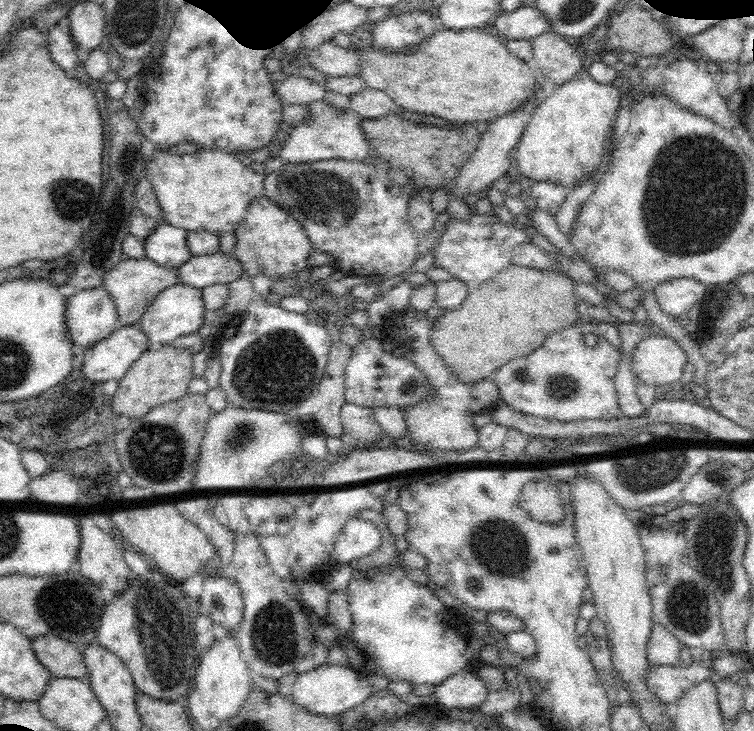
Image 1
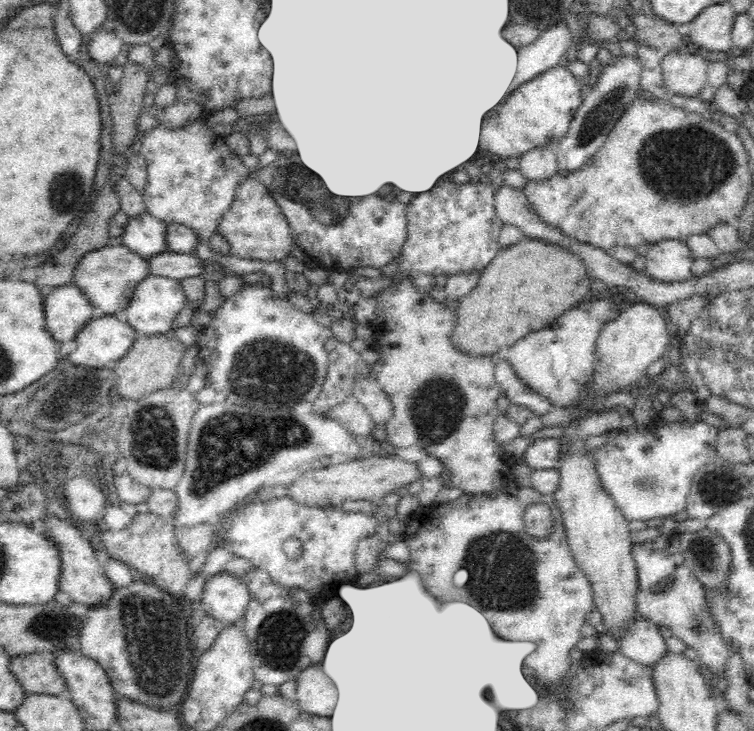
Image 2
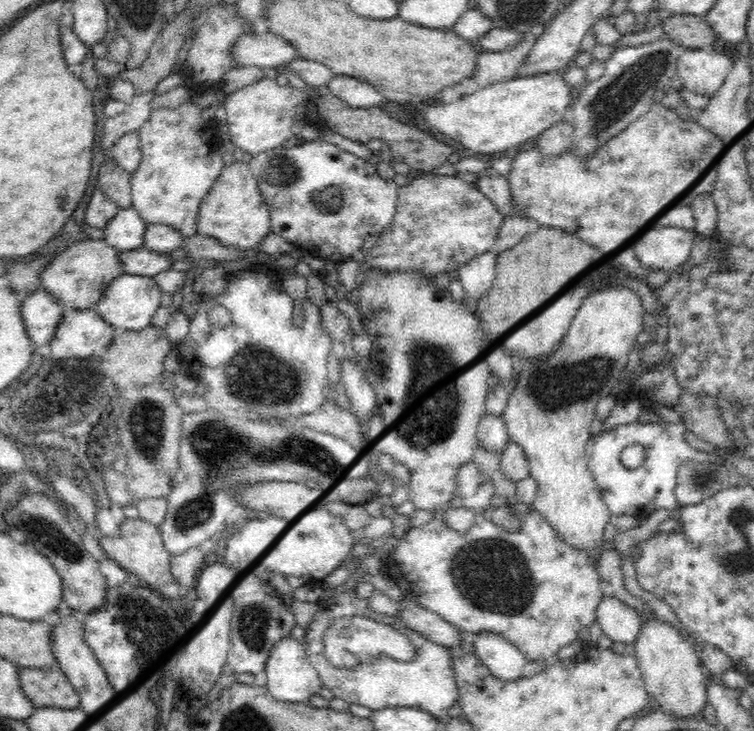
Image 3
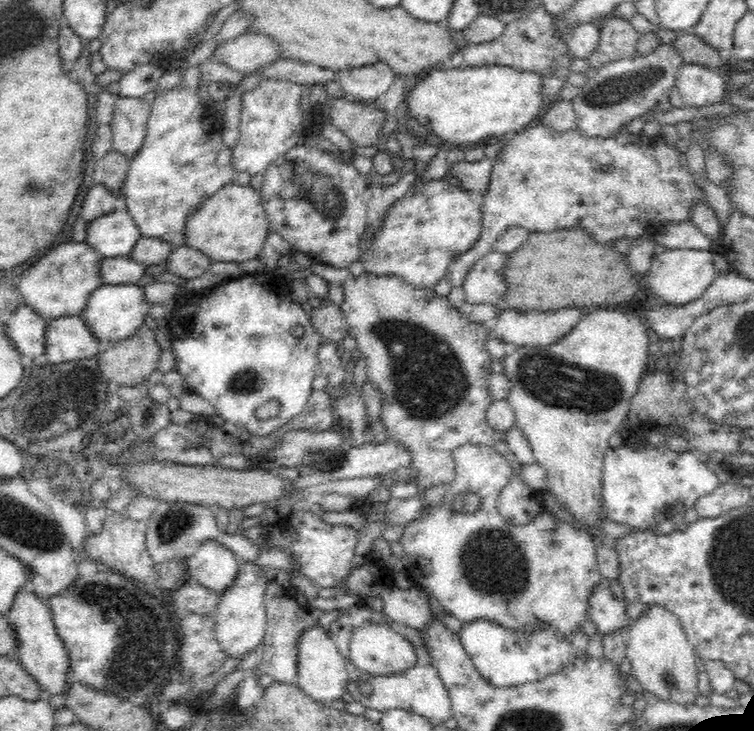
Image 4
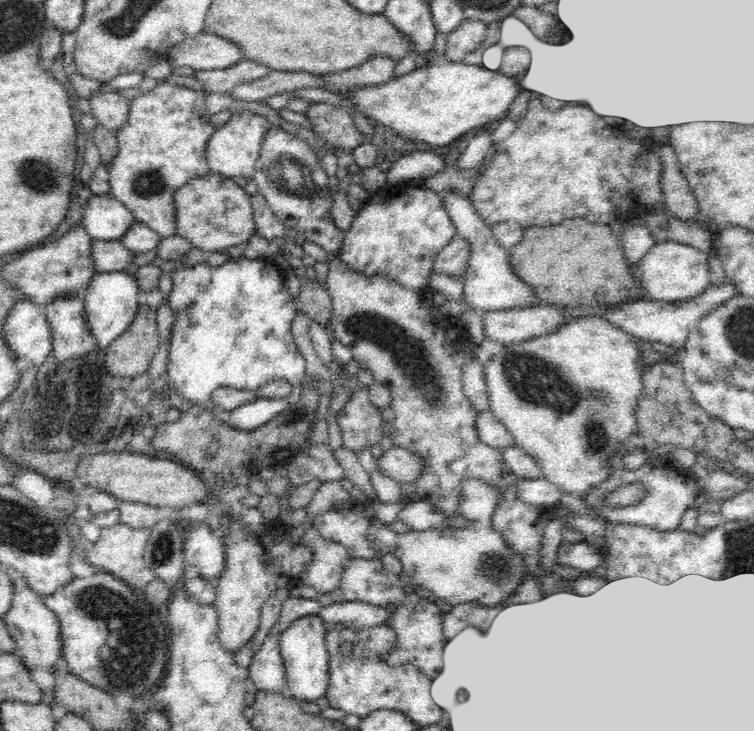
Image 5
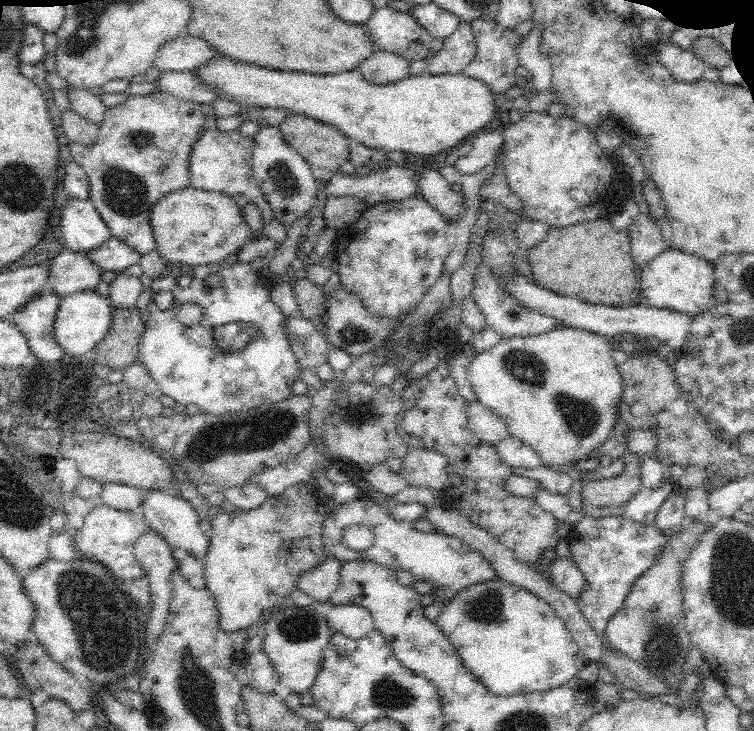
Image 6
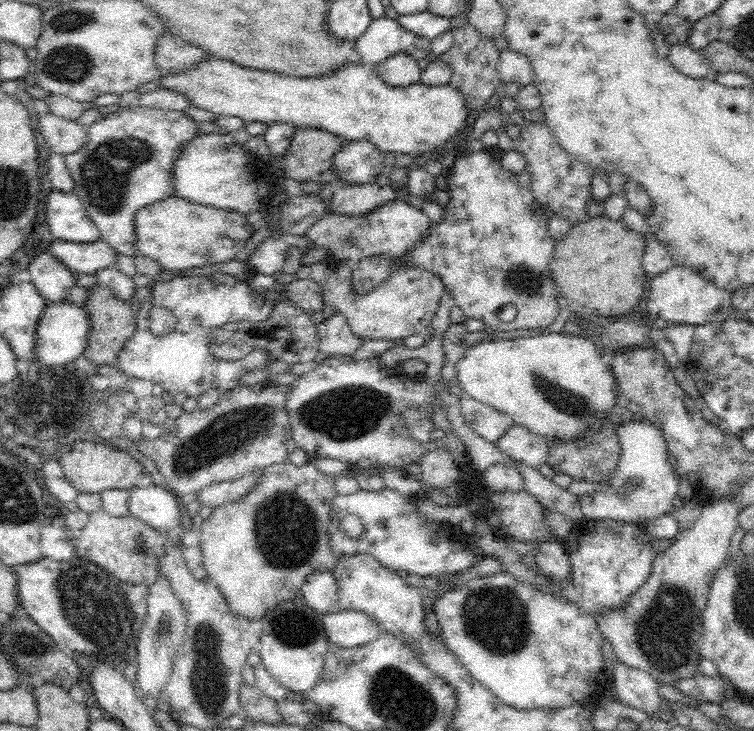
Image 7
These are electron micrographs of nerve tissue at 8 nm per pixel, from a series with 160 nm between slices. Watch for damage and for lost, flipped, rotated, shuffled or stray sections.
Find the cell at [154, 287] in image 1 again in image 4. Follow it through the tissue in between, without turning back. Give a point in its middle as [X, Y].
[59, 285]

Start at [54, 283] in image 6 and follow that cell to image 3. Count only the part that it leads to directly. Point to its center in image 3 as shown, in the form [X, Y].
[143, 262]

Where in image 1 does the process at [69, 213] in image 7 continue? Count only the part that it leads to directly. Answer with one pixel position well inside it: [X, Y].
[169, 247]

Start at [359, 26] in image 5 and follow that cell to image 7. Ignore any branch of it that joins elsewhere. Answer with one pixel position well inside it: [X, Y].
[271, 20]

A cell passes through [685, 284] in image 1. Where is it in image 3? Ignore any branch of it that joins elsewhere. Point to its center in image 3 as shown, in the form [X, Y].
[667, 248]

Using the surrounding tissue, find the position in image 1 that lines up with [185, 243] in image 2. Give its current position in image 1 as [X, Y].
[188, 254]

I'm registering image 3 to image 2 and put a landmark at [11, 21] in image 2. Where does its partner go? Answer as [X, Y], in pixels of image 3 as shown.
[23, 30]

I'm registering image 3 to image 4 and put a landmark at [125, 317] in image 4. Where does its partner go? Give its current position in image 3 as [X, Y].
[122, 308]

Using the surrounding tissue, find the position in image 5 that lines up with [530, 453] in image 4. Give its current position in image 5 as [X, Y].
[536, 470]

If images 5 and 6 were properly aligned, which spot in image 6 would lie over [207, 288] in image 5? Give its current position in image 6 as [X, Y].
[203, 299]

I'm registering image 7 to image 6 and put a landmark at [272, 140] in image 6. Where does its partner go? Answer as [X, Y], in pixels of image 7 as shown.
[292, 148]

